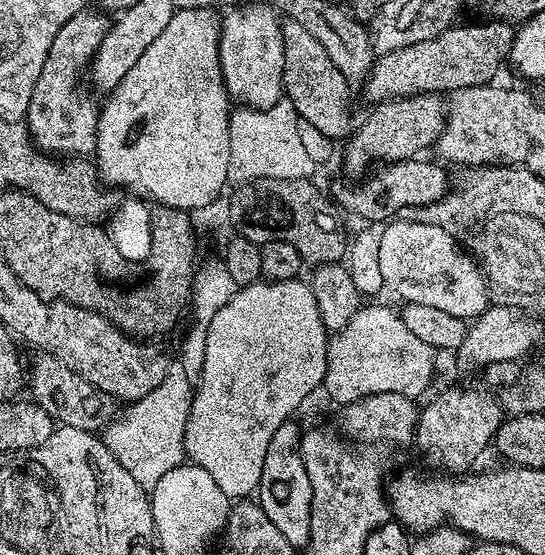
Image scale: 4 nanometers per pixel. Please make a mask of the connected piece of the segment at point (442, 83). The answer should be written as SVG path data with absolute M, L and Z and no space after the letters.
M494 18L491 21L491 24L470 24L467 28L455 26L428 42L420 42L416 46L379 55L368 77L371 98L374 102L389 102L404 100L408 96L449 94L461 88L480 88L489 85L493 81L490 79L501 70L502 63L507 63L516 33L509 23L501 19Z

